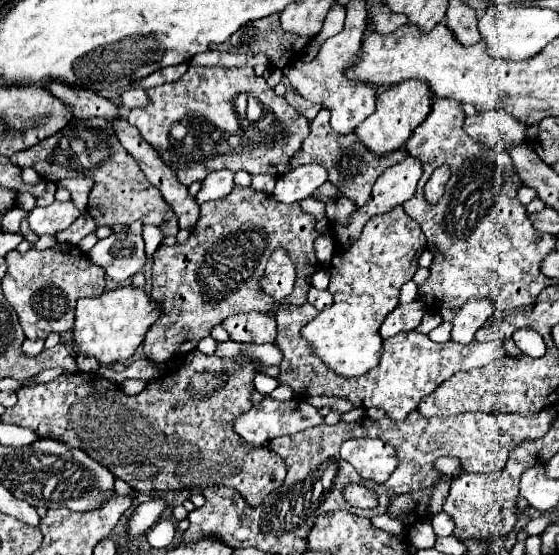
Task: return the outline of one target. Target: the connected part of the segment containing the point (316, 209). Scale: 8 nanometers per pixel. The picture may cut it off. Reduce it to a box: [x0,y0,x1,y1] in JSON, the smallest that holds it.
[301,197,325,221]

